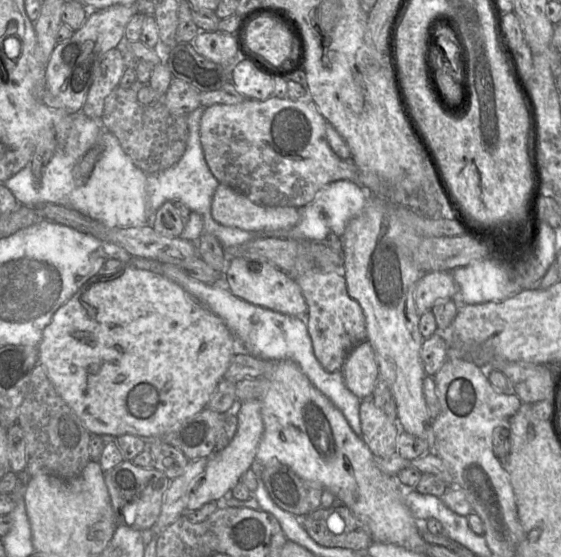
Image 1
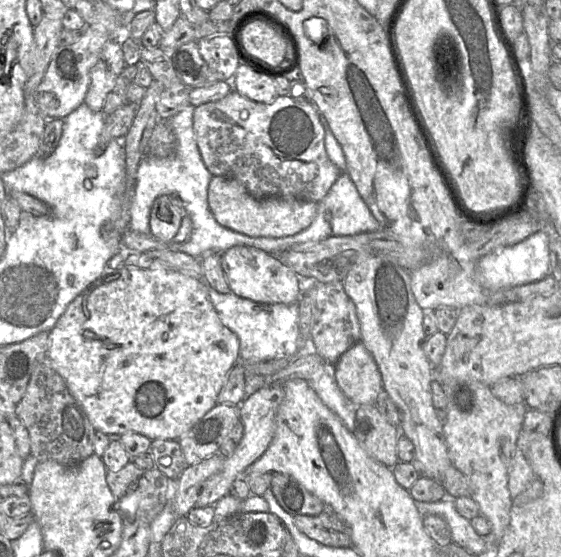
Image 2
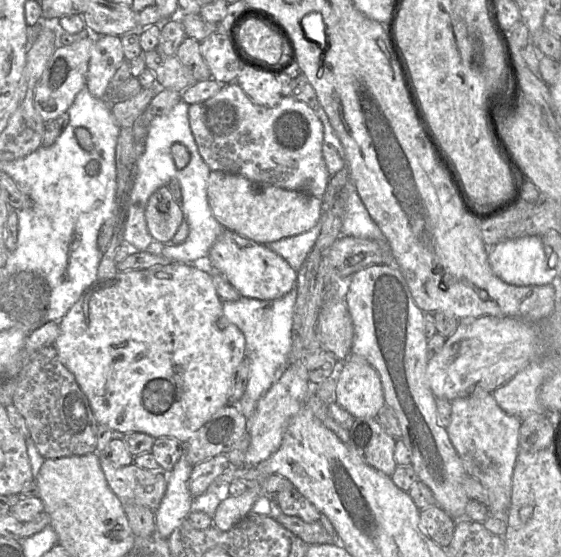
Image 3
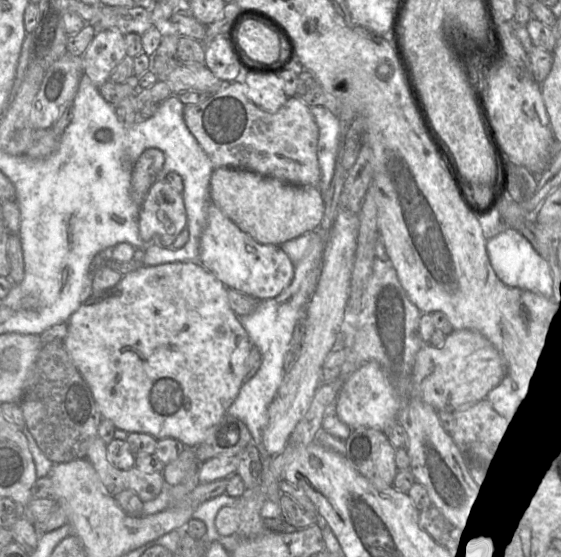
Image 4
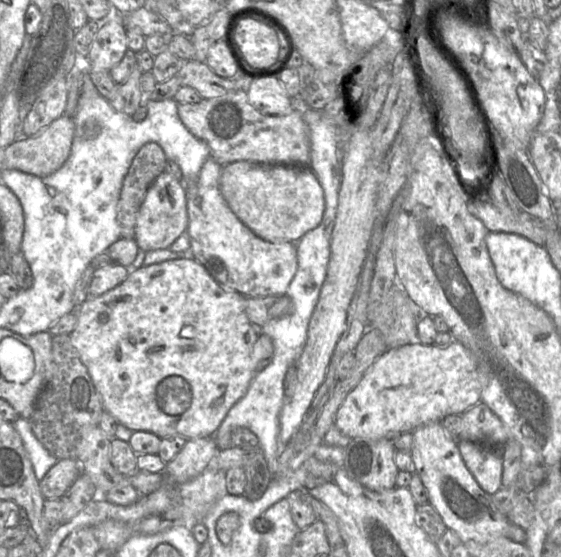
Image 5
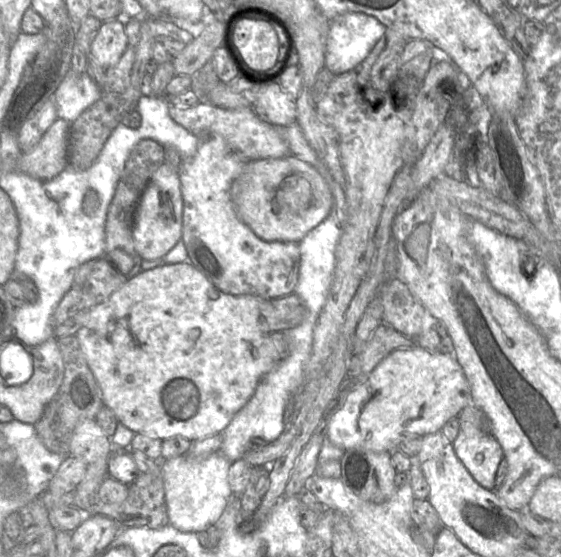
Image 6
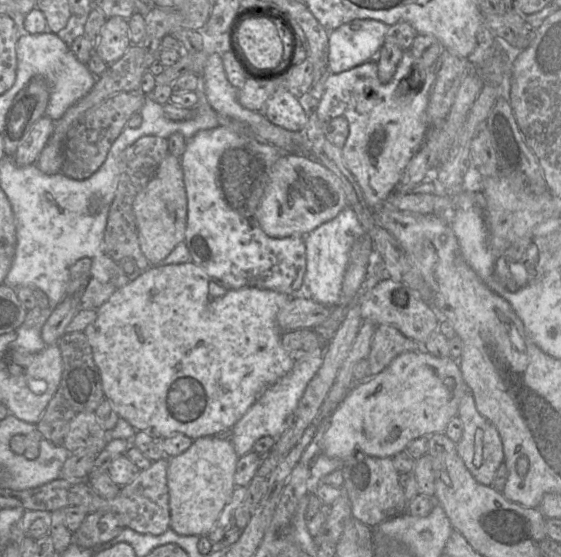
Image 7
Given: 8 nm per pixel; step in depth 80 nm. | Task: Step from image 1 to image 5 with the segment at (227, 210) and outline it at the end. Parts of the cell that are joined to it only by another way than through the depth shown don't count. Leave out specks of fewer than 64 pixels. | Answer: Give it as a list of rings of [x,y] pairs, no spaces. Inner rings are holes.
[[[232,162],[222,167],[220,191],[237,218],[256,236],[271,243],[295,243],[322,221],[323,189],[309,167]]]

